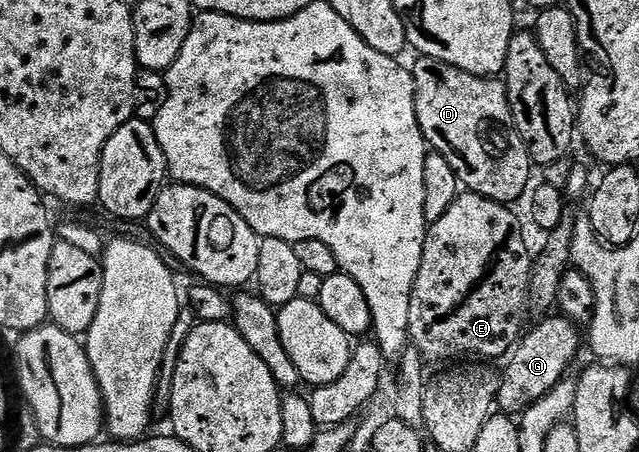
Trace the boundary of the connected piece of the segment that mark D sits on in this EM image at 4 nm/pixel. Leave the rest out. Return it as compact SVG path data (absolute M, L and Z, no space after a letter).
M418 56L416 60L417 62L411 65L415 83L415 115L419 119L419 127L422 135L425 136L428 148L432 152L443 155L443 159L451 163L451 171L455 171L458 181L468 192L478 193L487 199L502 203L514 203L513 201L519 200L521 196L524 198L530 188L531 162L527 147L515 127L504 80L471 75L439 59Z

